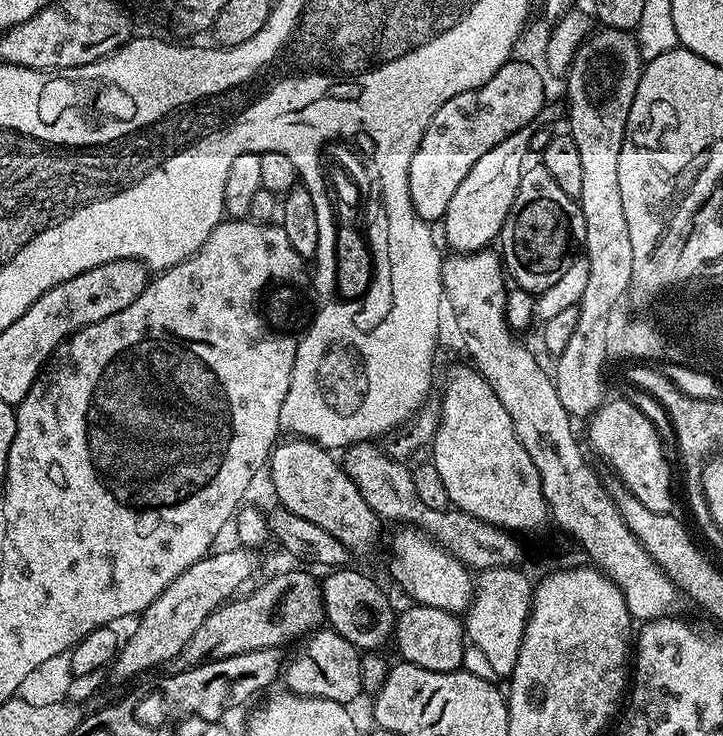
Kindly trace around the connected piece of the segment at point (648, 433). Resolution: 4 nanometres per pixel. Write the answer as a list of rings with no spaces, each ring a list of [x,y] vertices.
[[[611,400],[601,404],[587,421],[587,447],[592,447],[616,471],[616,476],[620,479],[617,481],[632,492],[634,498],[642,502],[642,506],[655,512],[671,513],[672,472],[664,457],[664,444],[660,441],[651,418],[628,400]]]

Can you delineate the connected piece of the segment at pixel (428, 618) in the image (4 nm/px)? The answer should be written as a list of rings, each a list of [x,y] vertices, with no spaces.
[[[417,604],[407,605],[405,612],[401,611],[396,618],[396,630],[394,633],[394,645],[401,661],[414,666],[422,666],[422,670],[434,670],[435,672],[454,672],[461,667],[463,652],[466,647],[465,621],[457,613],[438,610],[434,606]]]

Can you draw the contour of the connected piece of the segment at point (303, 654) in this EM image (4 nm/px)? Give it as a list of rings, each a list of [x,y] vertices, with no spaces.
[[[316,630],[307,637],[308,645],[300,648],[292,657],[287,657],[282,668],[282,680],[297,696],[313,696],[330,702],[338,702],[345,706],[351,700],[362,696],[362,674],[360,672],[361,649],[352,645],[331,630]]]

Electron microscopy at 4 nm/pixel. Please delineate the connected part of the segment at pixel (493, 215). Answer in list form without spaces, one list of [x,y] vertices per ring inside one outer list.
[[[535,123],[527,124],[497,146],[488,150],[477,162],[450,198],[442,227],[447,244],[453,253],[479,252],[487,249],[499,237],[511,206],[516,198],[526,158],[529,157],[530,138],[537,130]]]

